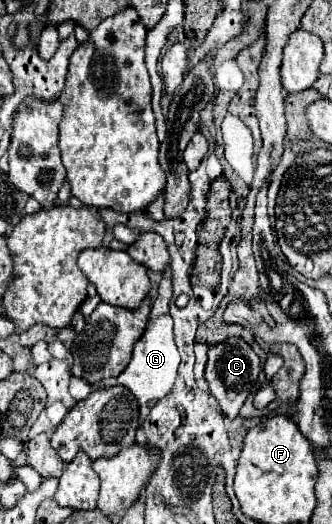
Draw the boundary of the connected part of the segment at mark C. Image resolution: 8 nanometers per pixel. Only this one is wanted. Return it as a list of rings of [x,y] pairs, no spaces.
[[[230,337],[226,343],[210,347],[208,363],[206,363],[206,381],[210,385],[210,393],[218,399],[222,413],[228,419],[238,417],[240,407],[244,405],[248,393],[252,391],[252,387],[258,379],[258,373],[260,373],[258,355],[252,351],[252,347],[246,341],[242,341],[238,337]]]

